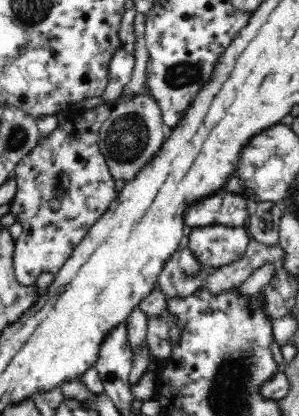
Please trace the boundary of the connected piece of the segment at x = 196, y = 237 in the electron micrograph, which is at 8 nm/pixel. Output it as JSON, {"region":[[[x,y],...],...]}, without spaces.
{"region":[[[224,225],[192,228],[188,237],[187,247],[208,274],[240,261],[251,240],[246,228]]]}

